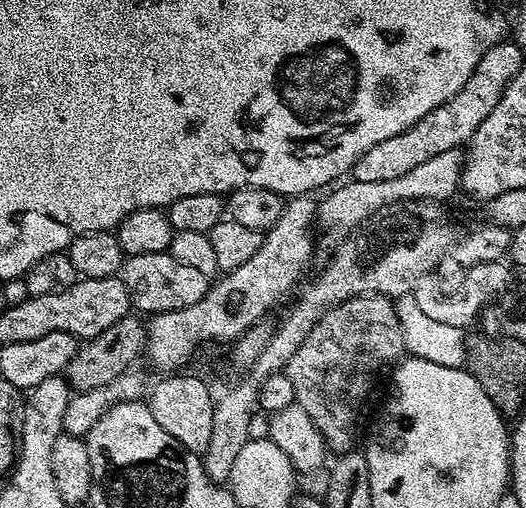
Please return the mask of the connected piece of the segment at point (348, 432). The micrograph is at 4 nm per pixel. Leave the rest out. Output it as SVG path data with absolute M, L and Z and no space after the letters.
M353 296L349 300L337 304L334 308L326 308L323 318L303 338L299 350L291 354L284 371L291 378L291 386L295 390L295 404L310 415L315 426L322 432L328 444L328 451L333 454L354 451L357 440L357 419L361 416L361 407L365 399L373 392L381 371L390 364L396 365L406 355L405 334L399 334L397 328L381 326L377 320L377 302L371 296Z

